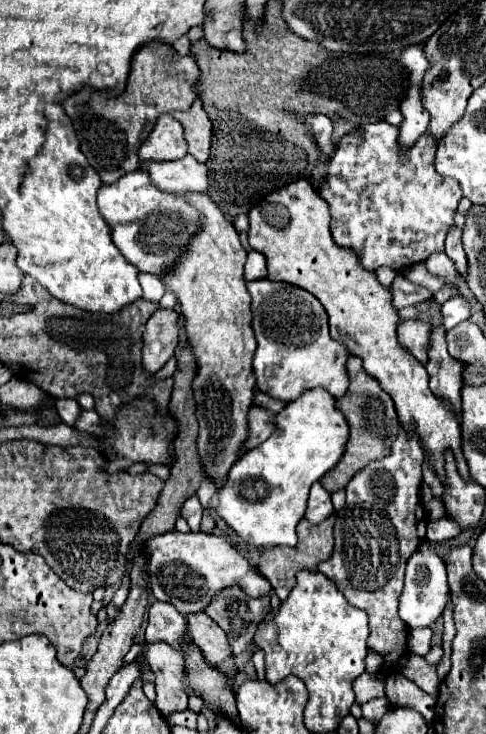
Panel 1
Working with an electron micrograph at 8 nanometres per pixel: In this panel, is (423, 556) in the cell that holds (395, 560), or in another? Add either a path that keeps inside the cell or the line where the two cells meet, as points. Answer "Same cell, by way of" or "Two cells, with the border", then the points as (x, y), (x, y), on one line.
Two cells, with the border (409, 630), (407, 625), (404, 625), (403, 620), (399, 618), (399, 598), (403, 591), (408, 559), (417, 550), (419, 544), (426, 541)

